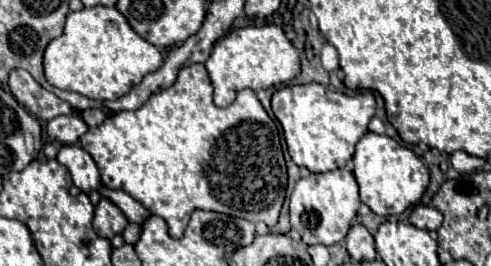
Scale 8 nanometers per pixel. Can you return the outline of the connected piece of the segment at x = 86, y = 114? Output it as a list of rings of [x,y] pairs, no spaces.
[[[90,108],[90,110],[82,112],[82,118],[86,120],[88,126],[100,126],[106,120],[106,112],[100,108]]]

